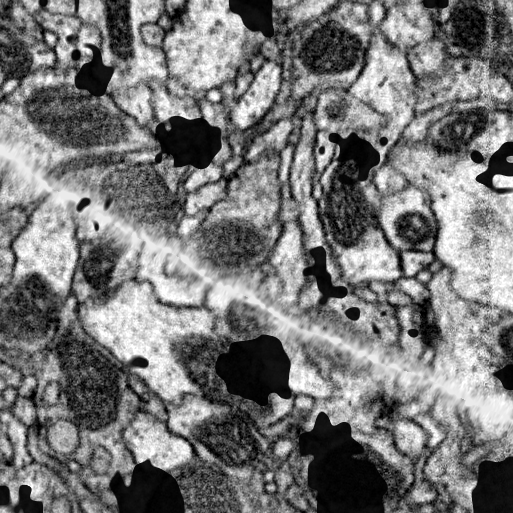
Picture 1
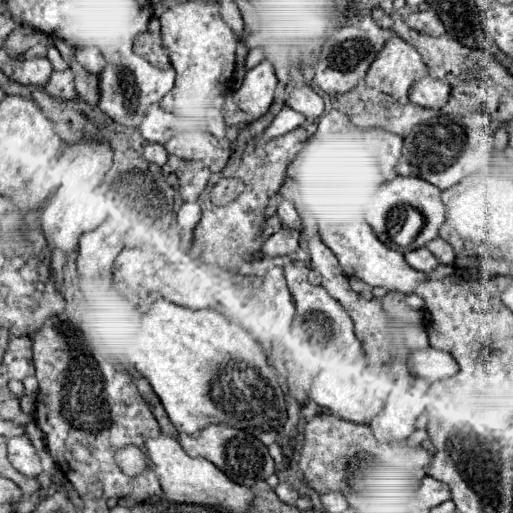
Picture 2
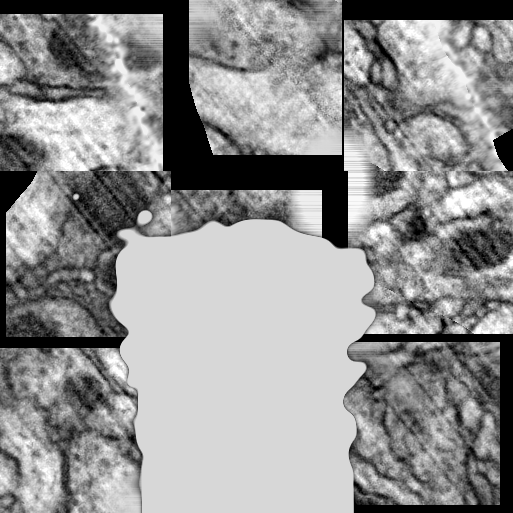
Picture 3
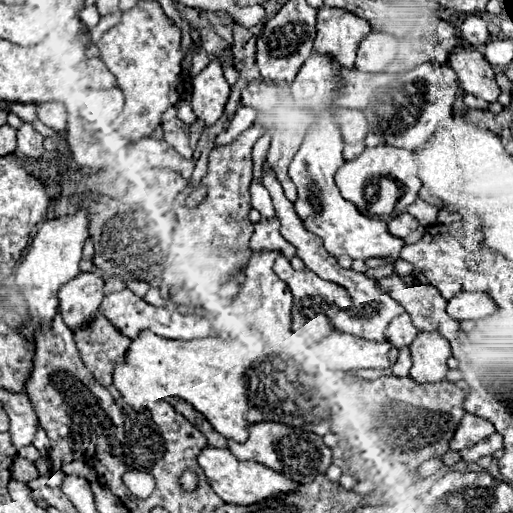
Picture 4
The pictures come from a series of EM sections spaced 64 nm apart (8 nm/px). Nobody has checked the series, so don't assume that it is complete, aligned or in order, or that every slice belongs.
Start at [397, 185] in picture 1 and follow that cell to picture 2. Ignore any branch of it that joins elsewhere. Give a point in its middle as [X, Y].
[386, 148]

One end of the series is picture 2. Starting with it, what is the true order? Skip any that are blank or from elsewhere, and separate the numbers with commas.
2, 4, 3, 1

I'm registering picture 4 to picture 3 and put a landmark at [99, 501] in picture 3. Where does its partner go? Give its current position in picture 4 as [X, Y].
[10, 214]

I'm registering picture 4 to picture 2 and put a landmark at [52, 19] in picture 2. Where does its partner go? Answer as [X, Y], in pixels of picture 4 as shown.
[8, 89]

